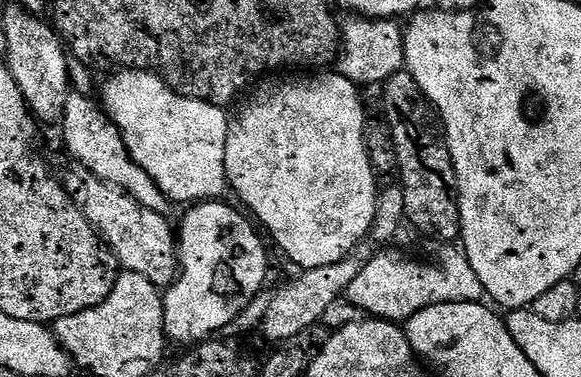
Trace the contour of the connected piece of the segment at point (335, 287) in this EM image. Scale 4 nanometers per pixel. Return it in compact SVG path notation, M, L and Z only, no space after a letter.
M348 257L340 263L325 265L324 267L310 268L310 278L301 281L292 278L283 292L276 294L272 301L272 308L268 315L261 321L263 335L271 343L283 343L286 339L295 339L302 331L307 331L314 324L320 322L320 312L327 307L331 300L339 294L347 283L351 282L352 275L356 270L361 270L363 263L355 257Z

